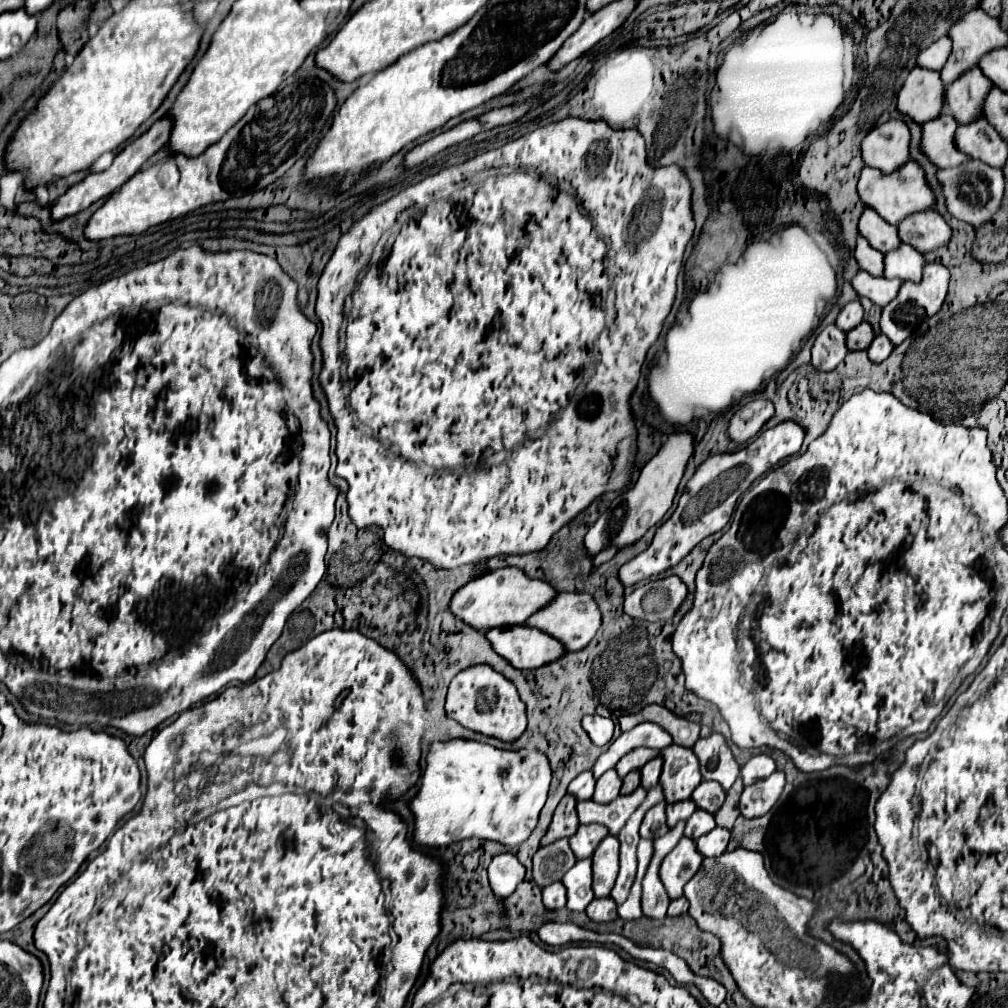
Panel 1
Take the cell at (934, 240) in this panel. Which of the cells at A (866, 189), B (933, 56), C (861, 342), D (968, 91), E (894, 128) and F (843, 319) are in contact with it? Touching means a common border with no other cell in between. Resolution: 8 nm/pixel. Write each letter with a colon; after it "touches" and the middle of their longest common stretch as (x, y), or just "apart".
A: touches (913, 214)
B: apart
C: apart
D: apart
E: apart
F: apart

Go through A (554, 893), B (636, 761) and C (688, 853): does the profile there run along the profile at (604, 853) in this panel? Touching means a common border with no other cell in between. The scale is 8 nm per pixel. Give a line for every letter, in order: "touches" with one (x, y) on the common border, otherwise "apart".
A: apart
B: apart
C: apart

